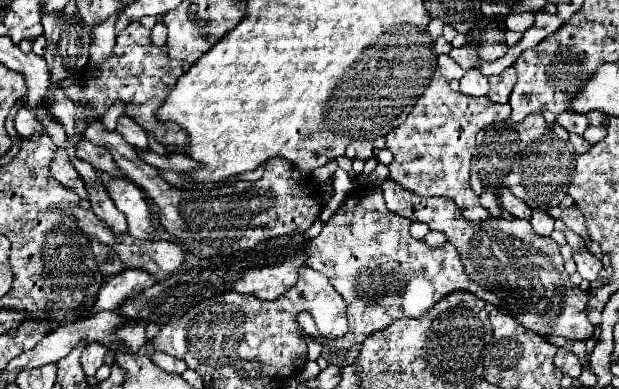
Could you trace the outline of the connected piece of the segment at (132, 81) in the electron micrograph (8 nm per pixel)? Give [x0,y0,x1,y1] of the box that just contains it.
[64,22,186,152]

